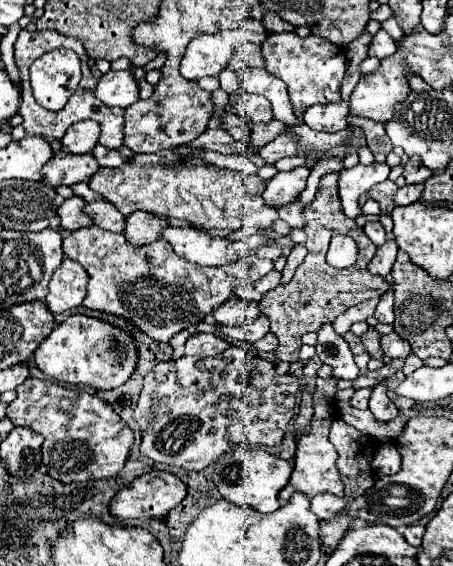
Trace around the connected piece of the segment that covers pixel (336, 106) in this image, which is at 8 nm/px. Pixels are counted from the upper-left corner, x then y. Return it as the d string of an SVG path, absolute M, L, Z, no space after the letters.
M330 102L316 104L304 112L304 122L320 132L338 132L348 128L348 102Z

